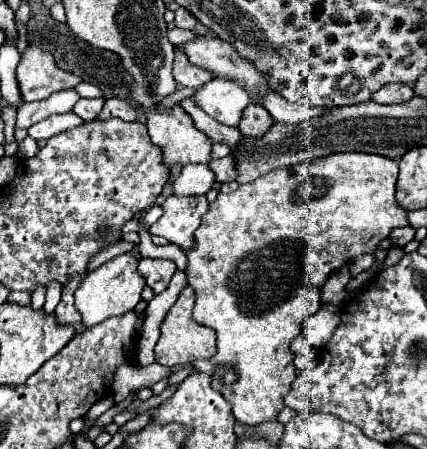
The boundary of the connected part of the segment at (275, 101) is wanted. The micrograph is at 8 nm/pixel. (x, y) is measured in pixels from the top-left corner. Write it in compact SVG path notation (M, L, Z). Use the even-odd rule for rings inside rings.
M265 95L263 99L263 107L271 113L271 117L277 123L287 123L287 125L299 125L309 117L319 117L325 115L329 111L329 107L311 107L311 105L301 105L301 103L289 103L287 99L283 99L281 95Z

